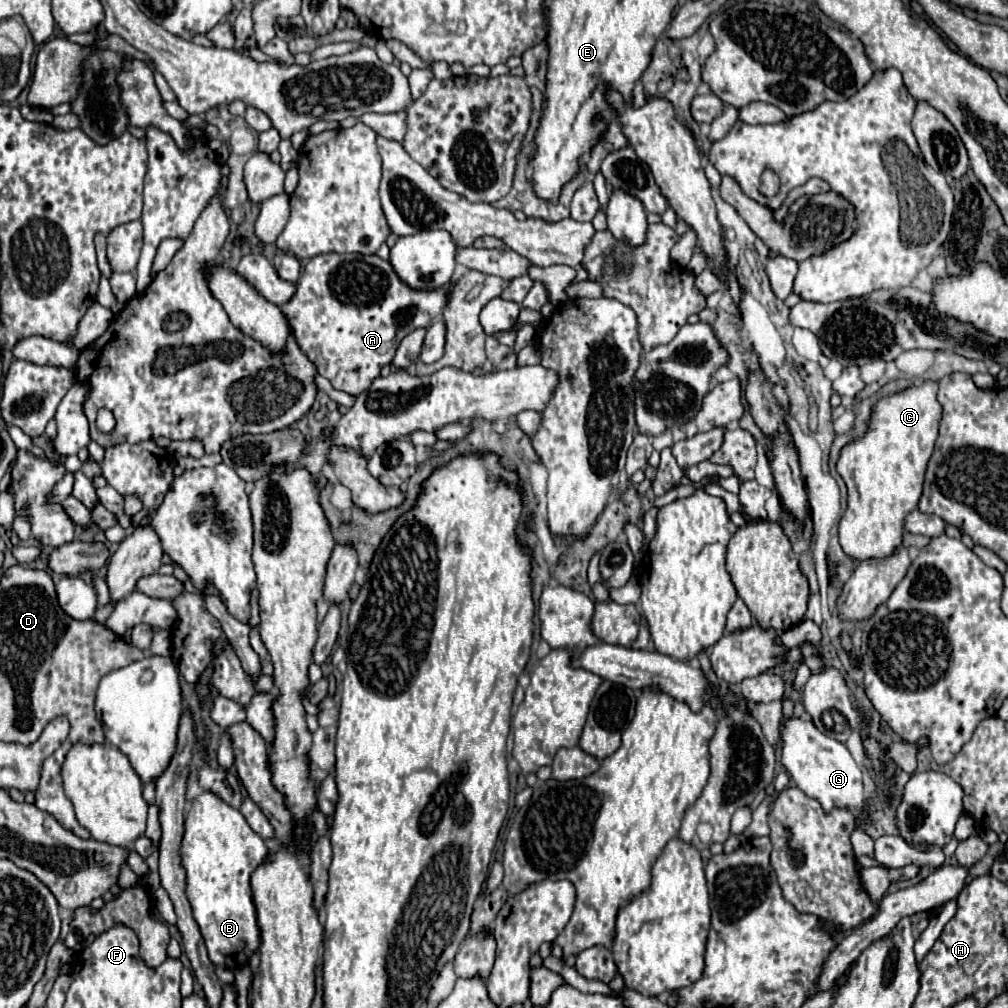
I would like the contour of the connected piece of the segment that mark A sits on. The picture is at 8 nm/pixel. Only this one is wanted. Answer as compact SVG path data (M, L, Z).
M330 252L310 258L302 278L296 282L294 296L282 306L282 312L286 314L294 330L298 348L308 356L316 370L326 376L336 390L344 390L352 396L358 396L374 382L374 378L380 376L380 368L392 362L400 338L404 338L410 330L416 328L414 318L424 318L424 328L428 328L430 322L442 314L448 302L448 294L450 292L444 288L436 288L434 292L418 292L416 288L402 284L392 264L388 260L378 258L376 254L364 256Z

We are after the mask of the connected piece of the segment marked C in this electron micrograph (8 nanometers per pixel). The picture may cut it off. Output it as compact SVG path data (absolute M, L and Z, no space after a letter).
M922 382L920 386L912 386L904 392L882 398L872 412L870 428L864 434L864 438L854 440L842 448L836 470L848 486L848 508L840 520L840 546L852 560L886 558L902 546L904 520L912 510L918 508L926 464L932 456L934 442L938 436L942 406L936 400L936 392L936 382Z

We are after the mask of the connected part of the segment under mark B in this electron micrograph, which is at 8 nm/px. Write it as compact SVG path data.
M204 792L192 800L184 822L184 838L182 838L182 866L186 868L186 896L192 904L194 920L202 932L208 956L214 966L224 966L228 970L238 970L248 964L252 954L260 946L260 928L256 918L256 908L252 900L250 874L268 860L270 850L264 840L246 824L246 818L240 810L228 806L222 798L212 792Z

